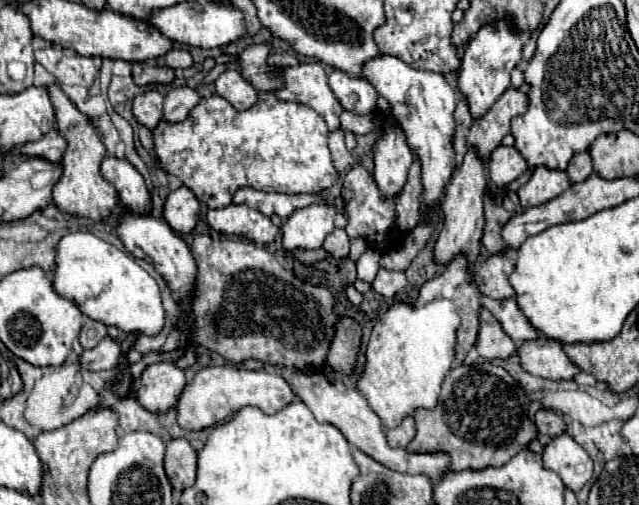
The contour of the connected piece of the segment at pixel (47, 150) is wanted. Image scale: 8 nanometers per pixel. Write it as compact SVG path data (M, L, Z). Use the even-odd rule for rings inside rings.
M50 130L40 140L22 144L20 152L26 156L38 156L38 158L46 158L50 162L60 162L66 152L66 140L60 136L58 130Z

